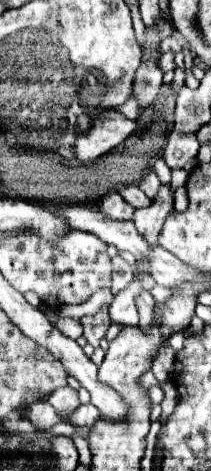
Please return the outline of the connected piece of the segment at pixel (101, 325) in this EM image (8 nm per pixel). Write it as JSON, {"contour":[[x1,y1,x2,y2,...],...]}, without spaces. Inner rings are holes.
{"contour":[[102,307,100,313,96,313,94,317,82,317,80,325,84,329,84,337,92,347,98,347,100,339,106,335,108,327,110,327,110,319,108,319,108,307]]}

